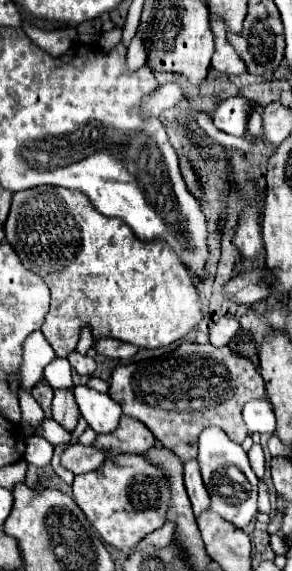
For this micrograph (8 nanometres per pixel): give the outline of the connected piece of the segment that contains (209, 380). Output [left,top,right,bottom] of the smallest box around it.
[108,342,266,462]

